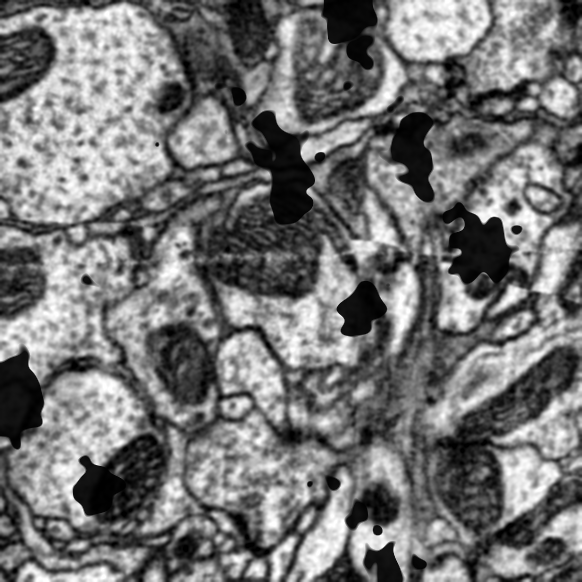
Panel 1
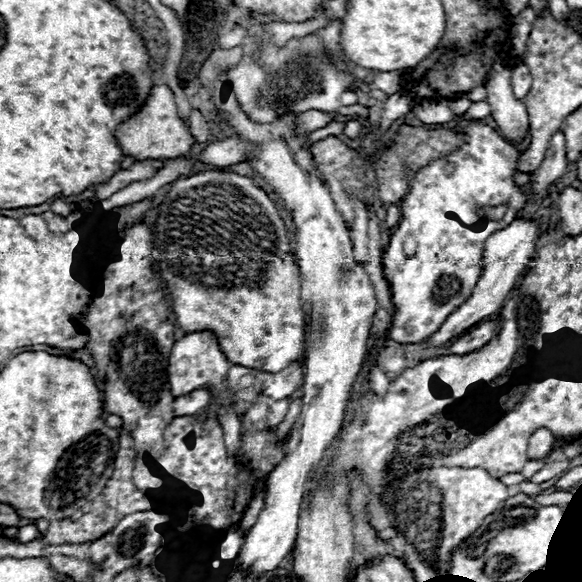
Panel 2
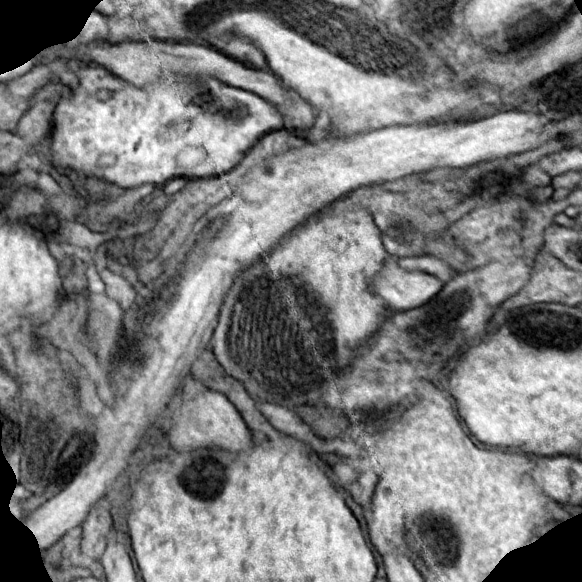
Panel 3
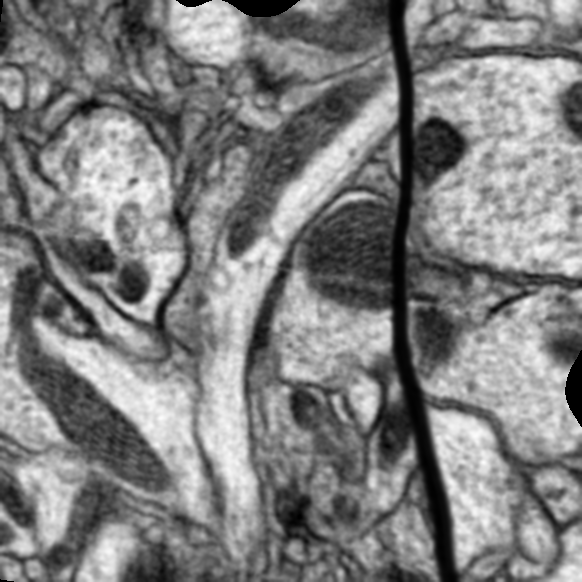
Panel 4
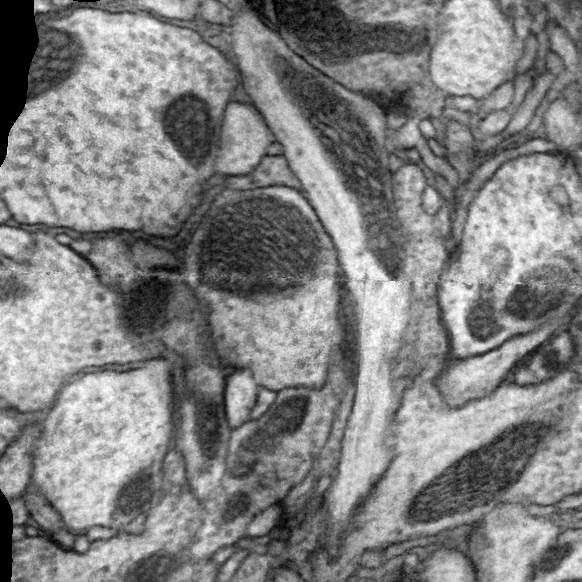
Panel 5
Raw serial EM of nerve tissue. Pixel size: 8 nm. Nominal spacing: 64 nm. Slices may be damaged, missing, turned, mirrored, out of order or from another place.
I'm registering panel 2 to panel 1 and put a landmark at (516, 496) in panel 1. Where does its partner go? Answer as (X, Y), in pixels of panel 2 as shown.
(462, 510)

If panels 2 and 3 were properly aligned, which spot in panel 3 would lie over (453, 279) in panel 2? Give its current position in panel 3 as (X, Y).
(201, 101)

